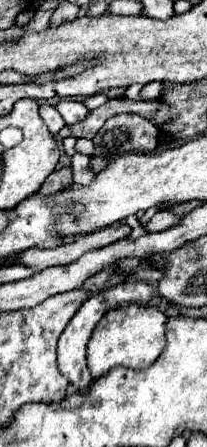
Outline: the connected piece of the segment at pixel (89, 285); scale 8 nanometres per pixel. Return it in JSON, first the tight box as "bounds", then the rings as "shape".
{"bounds":[58,267,154,391],"shape":[[[106,267],[106,269],[98,271],[96,275],[88,277],[82,283],[80,289],[90,293],[90,297],[80,305],[78,313],[70,319],[70,323],[66,325],[66,329],[62,331],[62,335],[58,339],[58,367],[68,377],[72,387],[78,389],[78,391],[86,389],[92,383],[92,375],[88,373],[88,367],[86,367],[86,343],[90,339],[92,329],[102,319],[102,315],[108,313],[110,309],[116,309],[116,307],[122,307],[122,305],[130,305],[130,303],[144,303],[146,305],[154,297],[154,287],[150,283],[146,283],[146,281],[124,279],[124,281],[116,283],[116,285],[108,285],[108,281],[110,281],[110,277],[114,273],[116,273],[116,267]]]}

